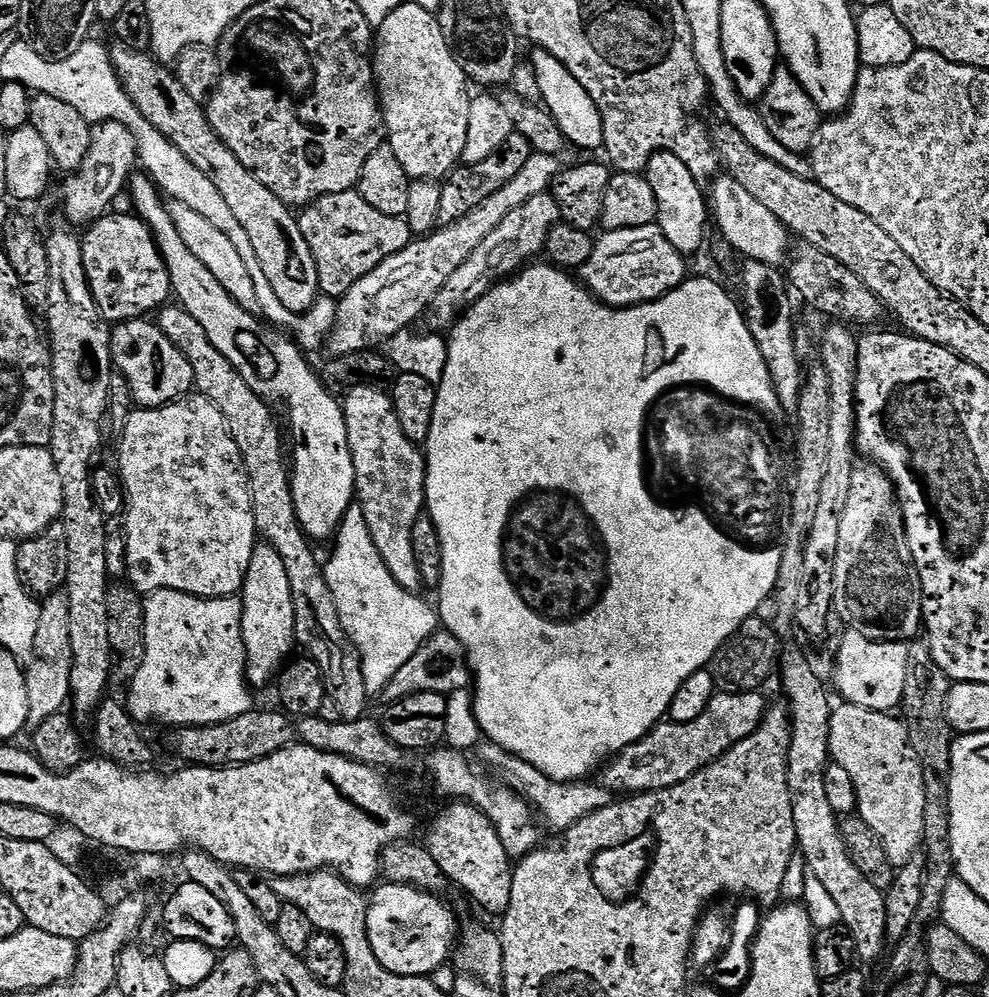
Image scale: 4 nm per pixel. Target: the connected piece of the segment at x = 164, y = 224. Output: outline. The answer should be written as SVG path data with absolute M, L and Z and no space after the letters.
M147 174L133 175L126 185L126 192L131 197L131 211L144 221L156 237L156 245L166 262L179 307L186 309L190 318L194 318L194 322L206 330L210 346L214 346L214 350L218 350L218 354L222 354L222 358L226 358L226 362L238 370L250 390L269 401L281 400L284 403L288 411L286 432L292 435L290 475L296 521L309 541L331 541L340 529L346 510L353 507L356 494L354 462L350 458L343 403L332 397L333 389L325 383L321 373L312 372L308 365L309 357L295 339L262 322L255 311L238 306L238 302L234 302L226 290L222 290L218 278L214 278L214 274L202 266L199 258L190 254L178 230L174 230L168 204L162 199L160 189Z

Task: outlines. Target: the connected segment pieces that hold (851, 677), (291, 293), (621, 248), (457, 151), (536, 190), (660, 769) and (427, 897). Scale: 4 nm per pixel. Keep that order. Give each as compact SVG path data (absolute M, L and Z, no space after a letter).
M851 630L845 633L840 640L840 649L836 652L836 688L840 691L839 699L875 712L891 713L899 709L904 699L906 674L912 664L913 649L898 640L871 640L866 638L866 634Z
M113 47L110 59L120 85L132 99L132 104L142 114L158 134L162 134L182 154L186 154L186 162L190 166L198 166L214 186L218 186L218 194L230 206L234 218L238 218L250 237L250 246L254 246L254 254L258 258L258 266L262 266L262 274L266 274L266 282L274 290L274 295L286 310L297 314L309 312L321 299L322 293L318 282L318 266L314 266L314 258L310 254L310 246L306 246L306 238L300 229L297 213L289 205L281 202L274 193L266 190L258 178L218 138L218 134L210 126L207 111L201 101L190 98L186 90L182 90L182 82L178 82L175 71L165 66L148 52L135 52L129 48Z
M659 224L650 226L634 226L626 230L605 231L594 246L594 254L590 254L590 262L578 270L579 283L583 284L601 304L610 308L633 308L636 304L648 304L651 300L661 300L668 292L673 292L679 284L683 284L689 275L689 261L662 234Z
M406 2L402 6L398 6L398 10L394 10L388 17L375 29L374 32L374 84L378 89L380 97L380 107L384 114L384 127L386 129L386 142L394 150L394 154L398 154L398 162L402 162L402 170L406 170L406 174L412 180L435 180L447 177L463 161L464 151L466 150L466 126L470 123L470 99L469 81L464 75L462 66L458 66L458 62L454 58L454 54L450 50L450 46L446 42L446 38L442 34L442 26L438 19L437 13L427 12L422 6L415 2Z
M533 154L526 162L526 166L522 166L522 170L518 174L514 174L514 178L510 178L510 182L506 182L506 186L502 186L502 190L490 194L490 198L486 198L486 202L482 202L477 208L471 208L458 222L439 227L429 235L413 239L412 243L406 245L401 252L386 258L386 262L382 262L382 266L370 270L370 274L366 274L366 278L358 278L358 282L354 282L354 286L350 286L347 294L337 303L336 321L332 327L332 334L326 341L327 351L332 351L333 357L367 352L383 345L390 337L398 335L399 332L409 331L413 327L411 324L419 316L421 319L427 313L438 290L442 290L442 286L446 286L446 282L450 282L454 270L458 270L458 266L462 266L462 262L466 262L466 258L470 258L470 254L474 254L474 250L478 250L478 246L482 246L482 241L501 222L512 211L518 210L518 206L530 202L530 198L538 198L551 189L552 181L562 171L560 162L554 156Z
M759 691L720 692L712 697L710 706L706 706L706 710L702 710L694 722L657 724L641 740L626 746L603 765L598 776L599 783L614 794L639 794L657 792L678 786L678 782L686 782L686 778L710 766L718 757L742 742L742 738L750 738L750 734L758 730L766 711L766 703L760 695Z
M387 882L381 883L372 894L368 900L366 930L374 954L386 970L399 976L431 977L434 970L449 963L458 940L458 927L455 914L440 901L443 899L439 895Z

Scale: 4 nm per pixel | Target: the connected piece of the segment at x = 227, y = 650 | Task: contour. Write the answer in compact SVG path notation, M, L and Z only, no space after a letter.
M158 590L144 600L144 634L142 637L142 659L139 661L136 675L130 681L132 693L126 699L126 707L130 715L141 725L147 726L152 719L160 724L171 726L195 726L198 724L221 724L227 720L238 718L242 714L253 711L253 689L248 682L248 663L242 642L242 602L236 596L223 596L217 600L205 600L202 596L191 596L178 590Z

